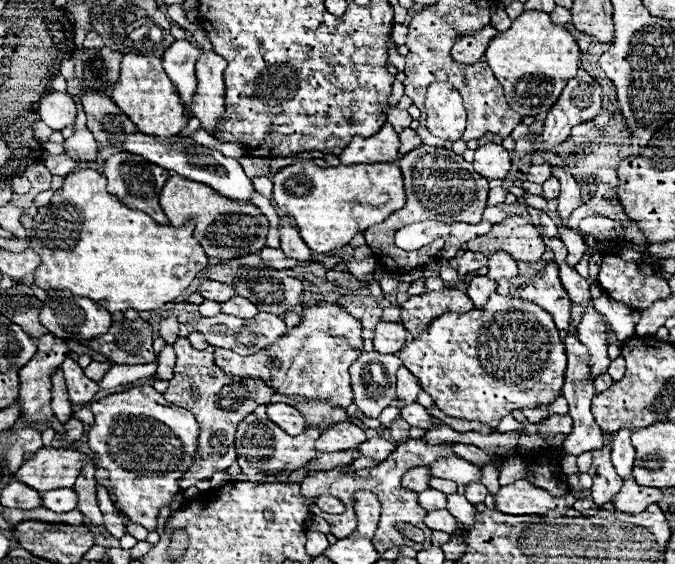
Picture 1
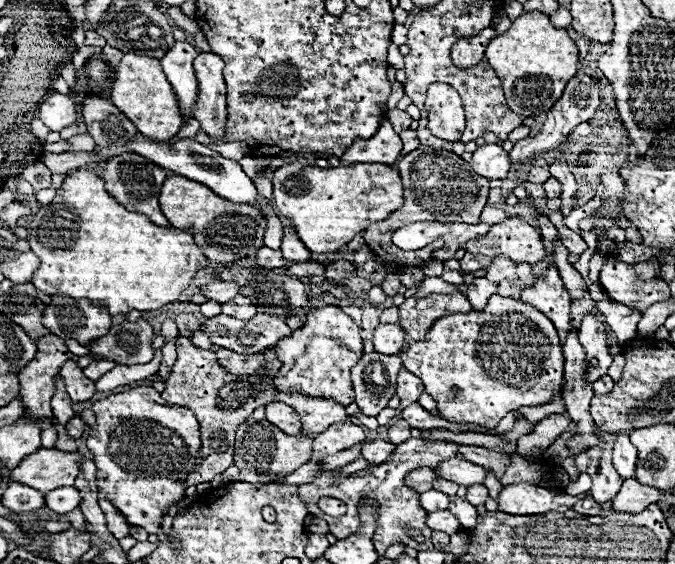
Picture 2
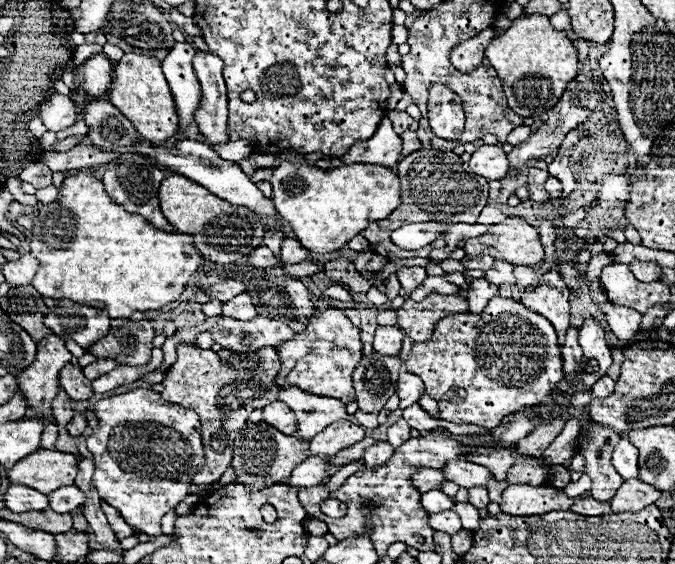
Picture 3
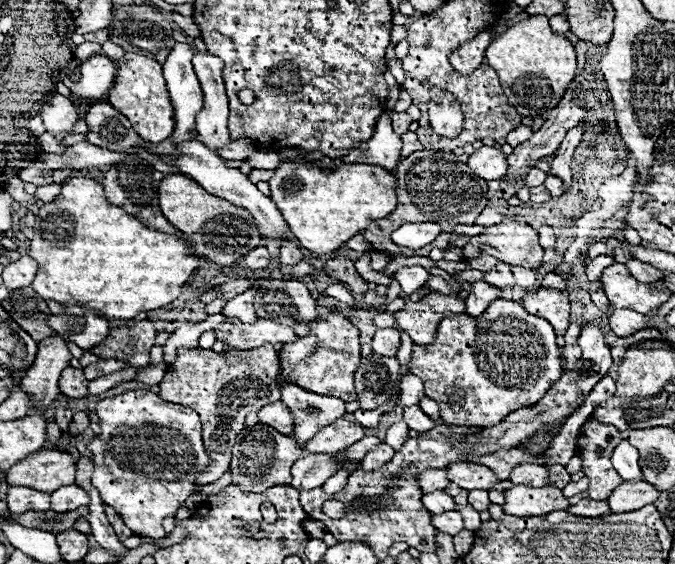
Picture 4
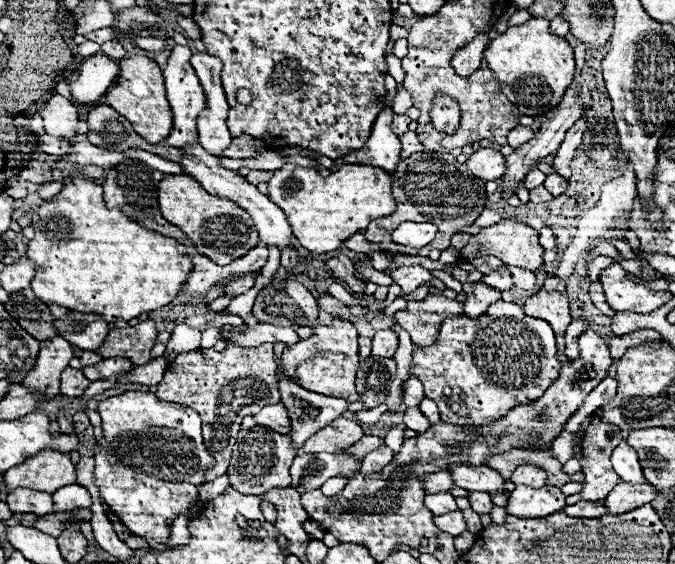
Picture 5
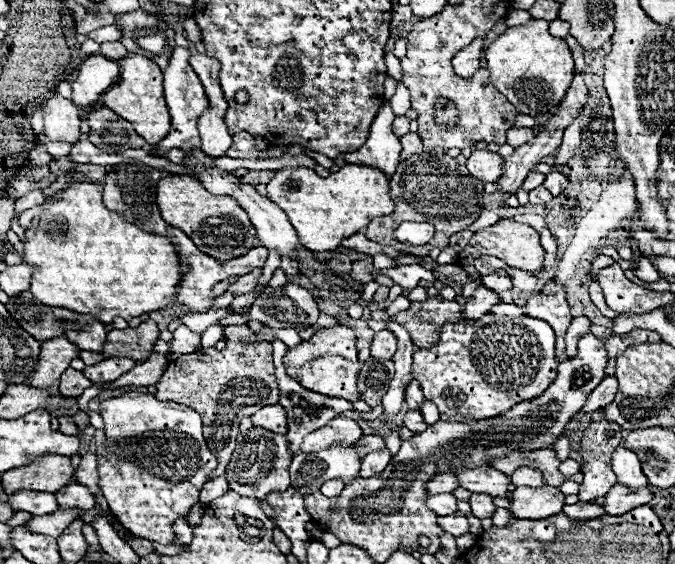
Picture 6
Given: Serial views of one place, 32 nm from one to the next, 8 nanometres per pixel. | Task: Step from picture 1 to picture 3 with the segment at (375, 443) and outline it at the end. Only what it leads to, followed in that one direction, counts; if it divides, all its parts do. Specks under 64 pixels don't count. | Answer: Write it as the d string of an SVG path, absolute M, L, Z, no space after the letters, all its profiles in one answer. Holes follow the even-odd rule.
M378 442L378 444L374 444L372 448L368 448L368 450L364 452L364 466L366 466L368 470L378 468L378 466L386 464L392 454L394 454L394 448L392 448L388 442Z

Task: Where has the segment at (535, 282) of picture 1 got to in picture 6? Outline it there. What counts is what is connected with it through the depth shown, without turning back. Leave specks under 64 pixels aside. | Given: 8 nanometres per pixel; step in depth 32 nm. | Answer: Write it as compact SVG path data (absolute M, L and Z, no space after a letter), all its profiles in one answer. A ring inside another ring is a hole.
M554 282L554 288L546 288L540 294L532 296L526 302L526 314L538 320L548 322L554 332L556 332L556 358L558 360L566 360L566 344L564 344L564 336L566 336L566 328L572 322L570 316L570 308L566 304L566 294L564 288L560 284Z

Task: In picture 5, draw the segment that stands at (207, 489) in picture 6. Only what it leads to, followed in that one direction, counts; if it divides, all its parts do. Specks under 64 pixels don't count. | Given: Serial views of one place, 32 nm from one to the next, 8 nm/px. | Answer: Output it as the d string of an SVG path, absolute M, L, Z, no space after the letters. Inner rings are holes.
M227 474L216 478L212 482L202 484L199 488L198 502L206 503L223 493L230 485Z

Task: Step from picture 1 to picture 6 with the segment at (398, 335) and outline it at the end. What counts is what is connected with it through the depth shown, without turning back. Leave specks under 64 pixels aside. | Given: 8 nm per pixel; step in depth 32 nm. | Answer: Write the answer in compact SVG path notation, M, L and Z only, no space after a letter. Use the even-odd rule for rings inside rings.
M380 330L376 332L372 346L370 346L370 354L372 358L380 358L380 360L390 360L396 352L396 338L392 336L392 332L388 330Z

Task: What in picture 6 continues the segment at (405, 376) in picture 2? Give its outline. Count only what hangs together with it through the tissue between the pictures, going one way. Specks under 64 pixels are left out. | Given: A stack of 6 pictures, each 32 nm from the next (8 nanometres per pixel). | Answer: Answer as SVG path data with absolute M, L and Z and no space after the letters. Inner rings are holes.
M414 380L406 388L406 406L408 406L408 410L418 410L422 406L422 402L424 402L424 394L422 394L420 386L416 384L416 380Z

